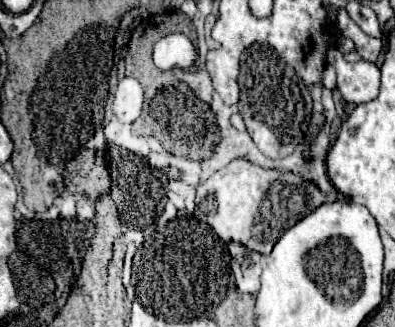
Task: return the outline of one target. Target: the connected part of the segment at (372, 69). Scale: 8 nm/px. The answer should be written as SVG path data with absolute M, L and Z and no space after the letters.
M337 48L327 50L327 64L337 70L337 88L347 104L367 104L379 94L379 68L373 62L349 64Z

